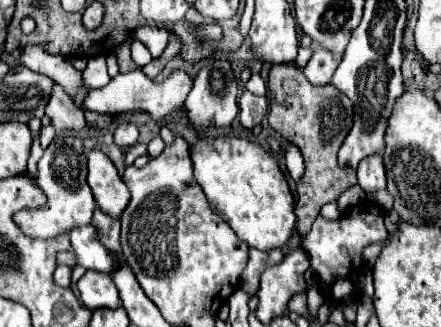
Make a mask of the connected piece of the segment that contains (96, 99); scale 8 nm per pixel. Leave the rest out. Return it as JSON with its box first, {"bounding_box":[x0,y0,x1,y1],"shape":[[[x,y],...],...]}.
{"bounding_box":[79,70,193,120],"shape":[[[139,70],[129,72],[129,74],[117,74],[115,78],[109,80],[107,86],[87,92],[87,96],[83,98],[79,108],[89,110],[89,112],[97,112],[97,114],[115,114],[115,116],[141,108],[141,110],[147,110],[155,120],[159,120],[161,116],[165,116],[167,112],[171,112],[173,108],[177,108],[185,102],[187,94],[191,90],[191,80],[193,78],[189,74],[185,74],[183,70],[169,74],[163,82],[153,82],[151,78],[147,78]]]}

